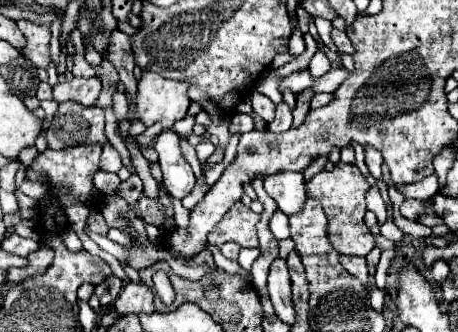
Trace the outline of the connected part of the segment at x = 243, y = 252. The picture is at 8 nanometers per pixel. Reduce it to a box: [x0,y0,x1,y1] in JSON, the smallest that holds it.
[238,248,259,271]

